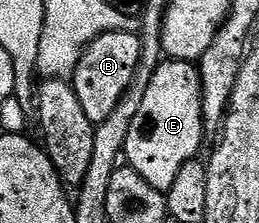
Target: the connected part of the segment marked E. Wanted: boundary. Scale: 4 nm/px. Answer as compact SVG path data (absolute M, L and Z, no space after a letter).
M167 59L155 68L141 107L129 125L129 137L125 137L123 155L126 166L131 167L153 189L166 193L173 185L181 165L196 158L203 147L203 90L194 62Z

